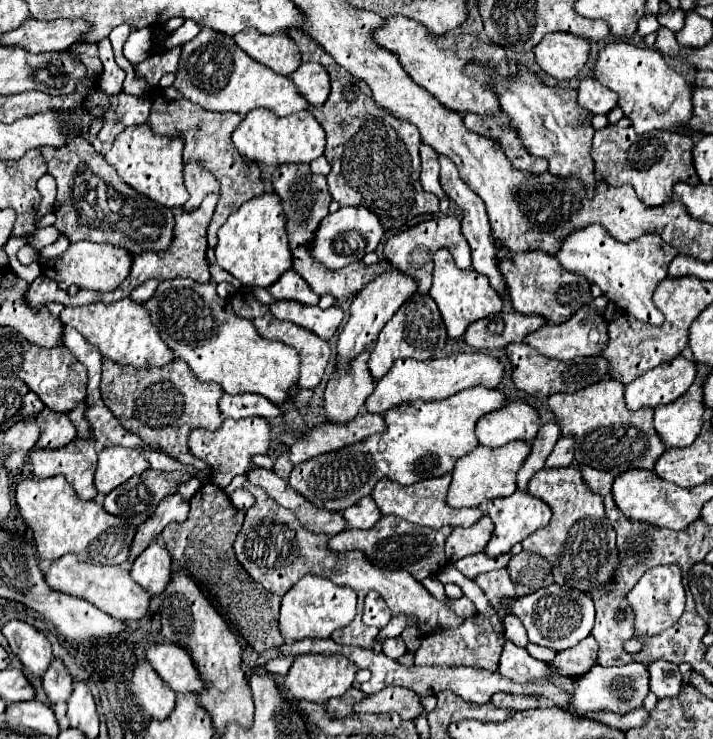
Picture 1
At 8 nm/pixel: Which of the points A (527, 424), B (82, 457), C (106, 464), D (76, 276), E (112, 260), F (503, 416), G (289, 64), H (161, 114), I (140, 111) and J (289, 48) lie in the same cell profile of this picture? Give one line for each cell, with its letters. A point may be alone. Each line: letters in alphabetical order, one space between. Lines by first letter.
A F
B
C
D E
G J
H
I

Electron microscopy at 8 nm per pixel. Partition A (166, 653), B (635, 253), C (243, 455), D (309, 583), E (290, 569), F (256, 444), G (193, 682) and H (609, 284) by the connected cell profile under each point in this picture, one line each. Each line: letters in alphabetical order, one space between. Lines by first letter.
A G
B H
C F
D
E

